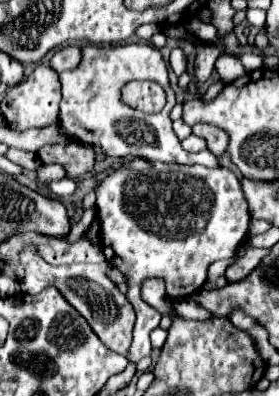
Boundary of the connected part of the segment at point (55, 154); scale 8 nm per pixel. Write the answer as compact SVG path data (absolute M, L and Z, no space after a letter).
M80 142L72 144L50 144L38 150L38 156L44 164L62 164L66 168L68 178L76 178L88 170L92 170L96 162L96 150L94 146L86 146Z

